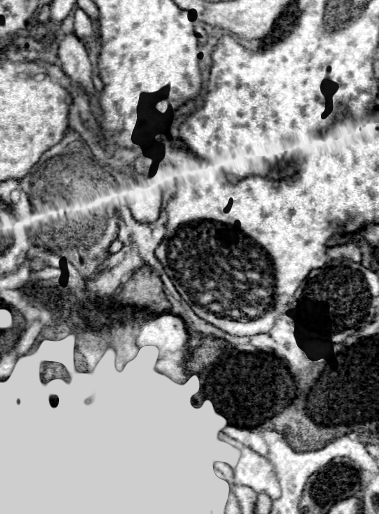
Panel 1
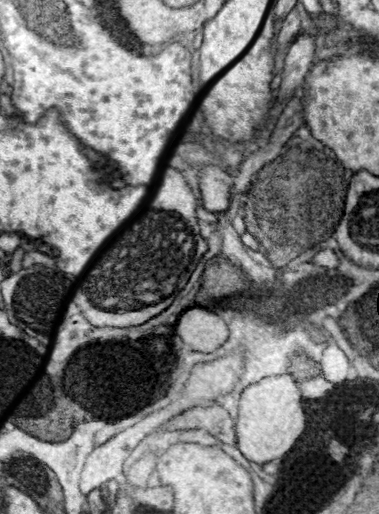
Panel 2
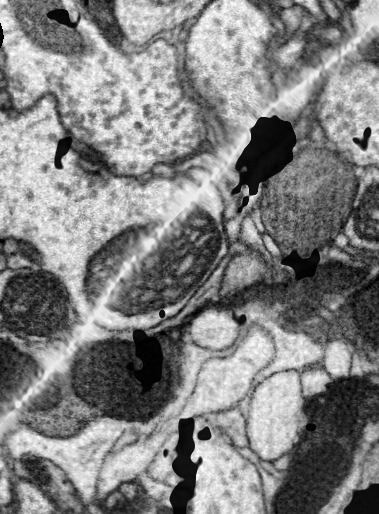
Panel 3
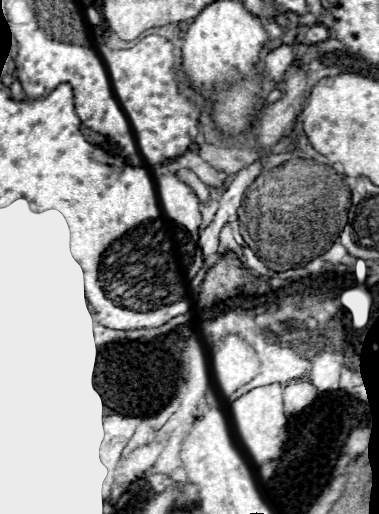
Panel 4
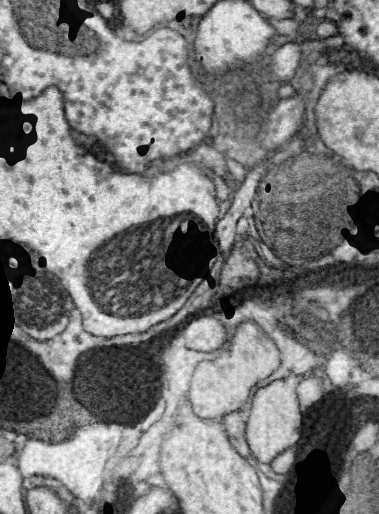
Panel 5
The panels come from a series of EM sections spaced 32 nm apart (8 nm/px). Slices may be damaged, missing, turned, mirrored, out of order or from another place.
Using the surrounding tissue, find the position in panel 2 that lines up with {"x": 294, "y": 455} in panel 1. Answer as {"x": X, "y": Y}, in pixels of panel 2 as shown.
{"x": 66, "y": 446}

